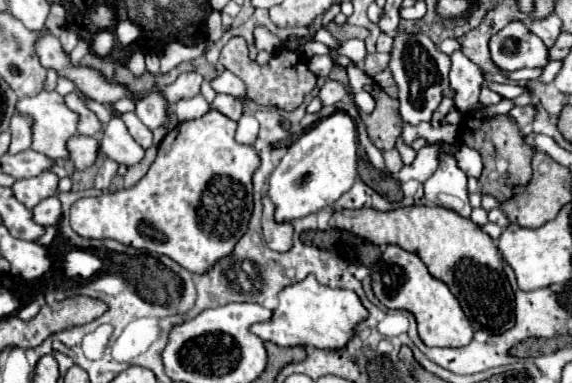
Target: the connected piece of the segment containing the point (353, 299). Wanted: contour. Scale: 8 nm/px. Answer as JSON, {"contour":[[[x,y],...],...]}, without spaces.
{"contour":[[[309,274],[305,280],[285,286],[279,292],[279,306],[273,310],[271,320],[253,324],[251,332],[261,340],[269,340],[279,346],[315,346],[323,350],[337,350],[349,342],[355,326],[365,318],[367,310],[355,292],[327,288]]]}

